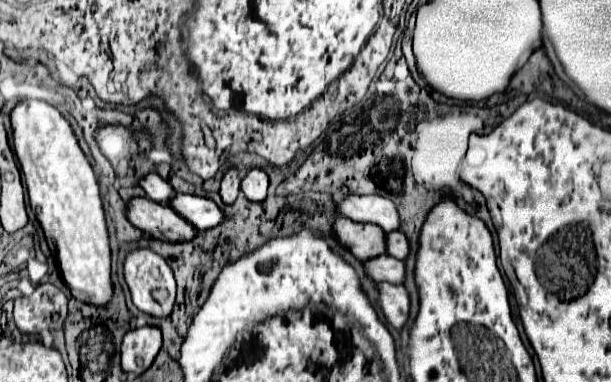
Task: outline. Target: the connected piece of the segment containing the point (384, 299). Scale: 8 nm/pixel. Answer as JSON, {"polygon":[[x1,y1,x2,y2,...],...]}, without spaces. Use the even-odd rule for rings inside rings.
{"polygon":[[381,282,377,284,377,300,379,308,385,314,387,322,397,330,407,322,409,316,409,294,403,286]]}

